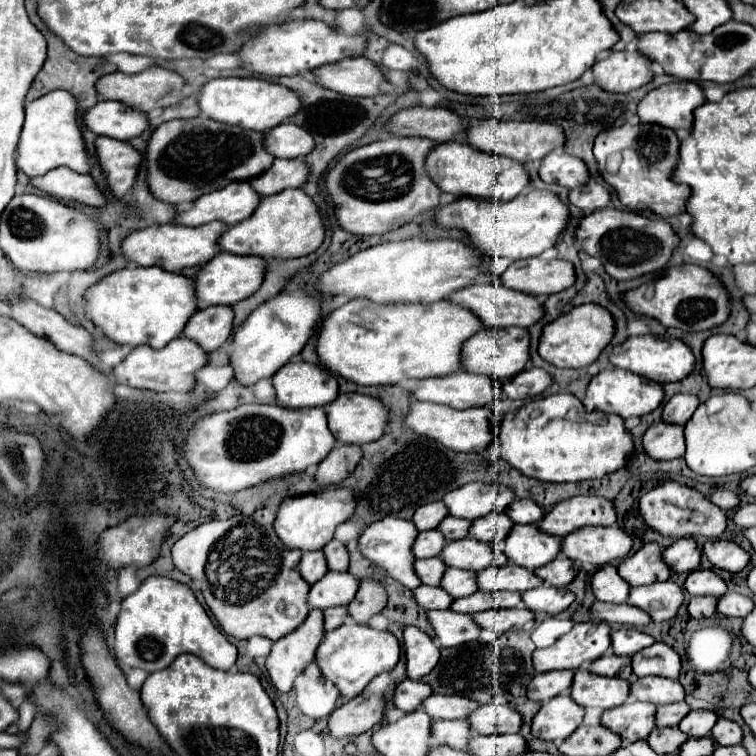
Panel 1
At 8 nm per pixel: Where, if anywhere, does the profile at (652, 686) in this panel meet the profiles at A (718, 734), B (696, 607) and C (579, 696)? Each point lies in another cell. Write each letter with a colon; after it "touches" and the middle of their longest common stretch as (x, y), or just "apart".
A: apart
B: apart
C: touches (628, 690)

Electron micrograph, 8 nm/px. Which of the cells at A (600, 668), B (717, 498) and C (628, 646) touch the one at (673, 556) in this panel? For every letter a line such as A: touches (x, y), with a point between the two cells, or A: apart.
A: apart
B: apart
C: apart

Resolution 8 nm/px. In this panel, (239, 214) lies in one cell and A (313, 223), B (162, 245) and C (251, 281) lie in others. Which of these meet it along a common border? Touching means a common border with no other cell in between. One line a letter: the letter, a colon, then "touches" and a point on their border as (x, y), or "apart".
A: touches (247, 216)
B: touches (201, 224)
C: apart

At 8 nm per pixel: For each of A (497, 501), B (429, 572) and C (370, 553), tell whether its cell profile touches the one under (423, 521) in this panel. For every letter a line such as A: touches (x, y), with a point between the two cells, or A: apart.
A: touches (444, 506)
B: apart
C: touches (414, 525)

